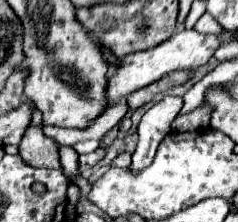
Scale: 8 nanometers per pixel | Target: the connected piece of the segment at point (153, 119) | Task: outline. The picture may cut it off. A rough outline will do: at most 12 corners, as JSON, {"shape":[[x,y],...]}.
{"shape":[[165,96],[145,112],[131,172],[153,162],[157,146],[171,132],[183,108],[181,98]]}

